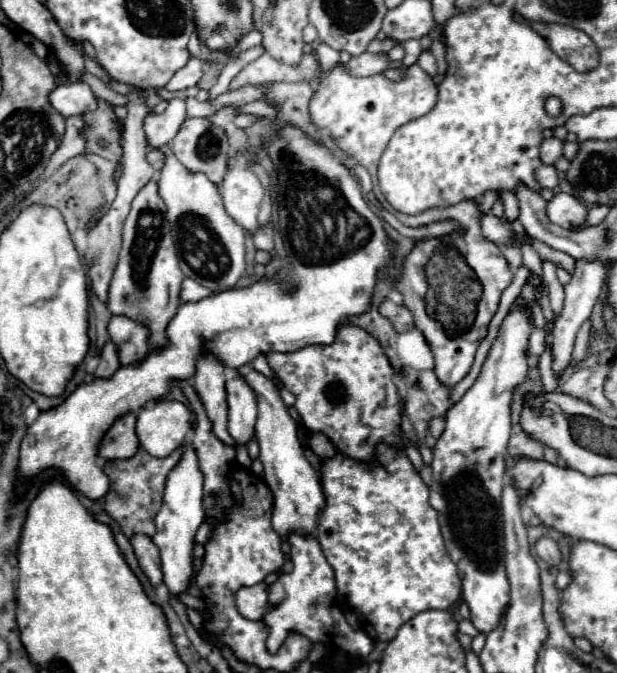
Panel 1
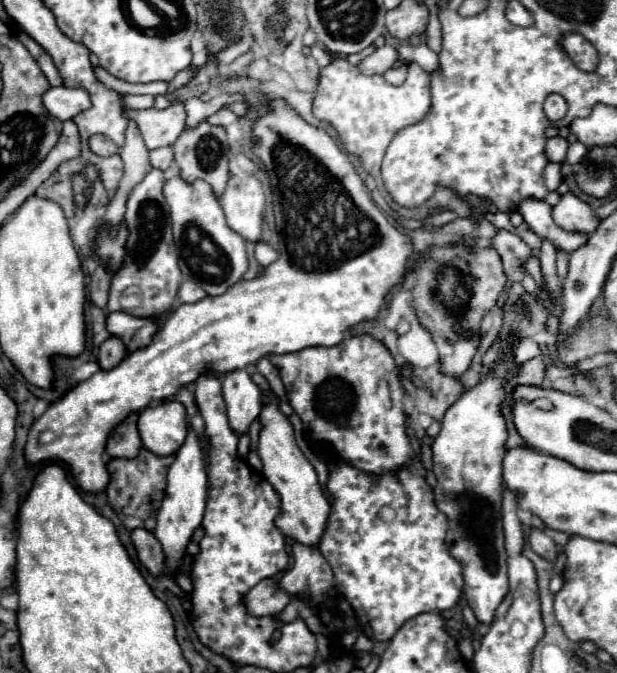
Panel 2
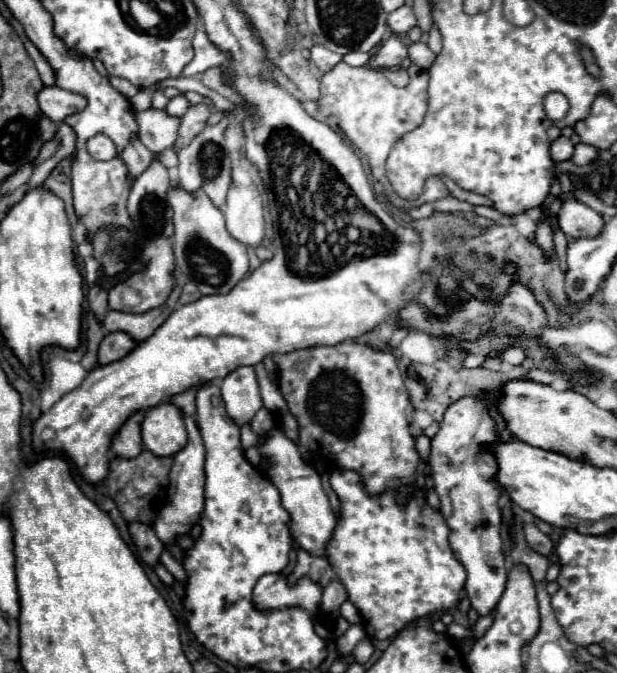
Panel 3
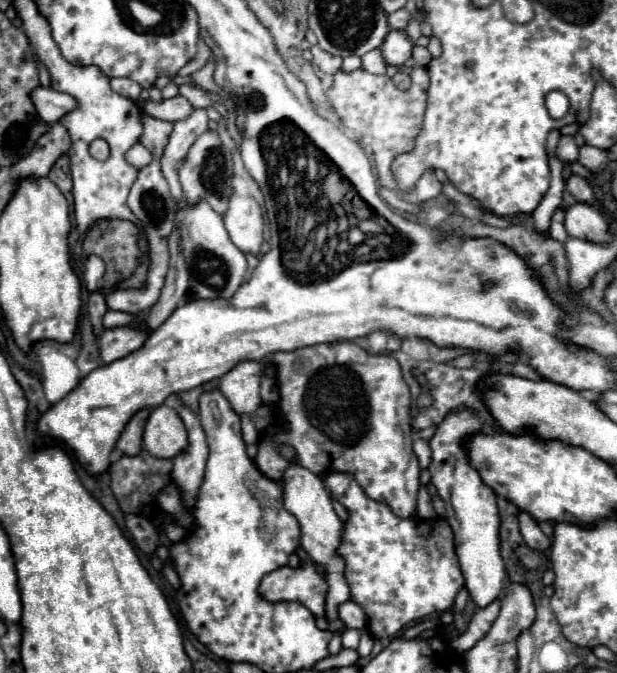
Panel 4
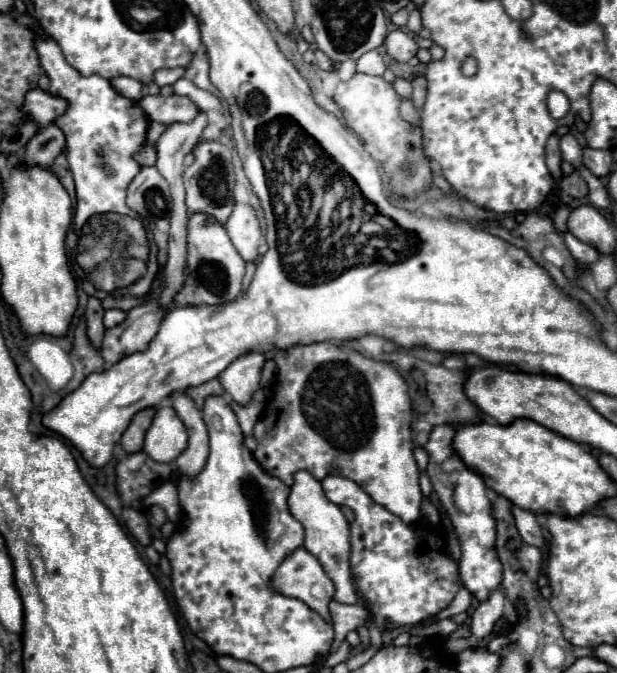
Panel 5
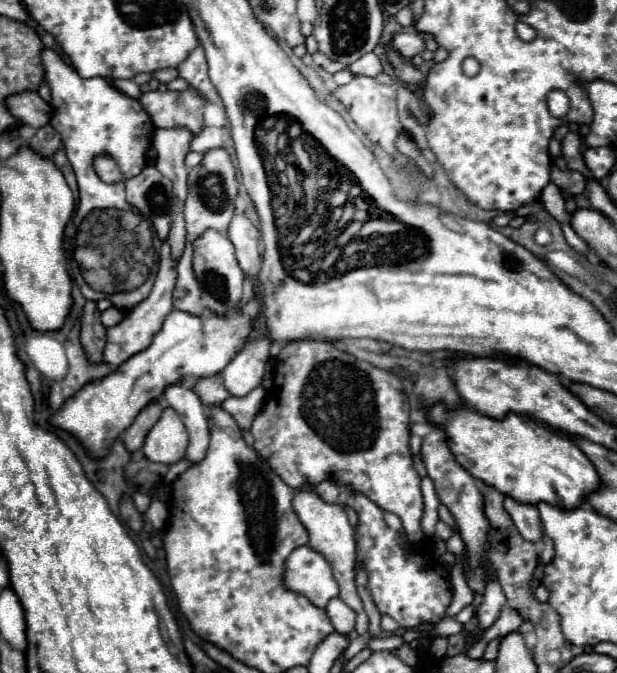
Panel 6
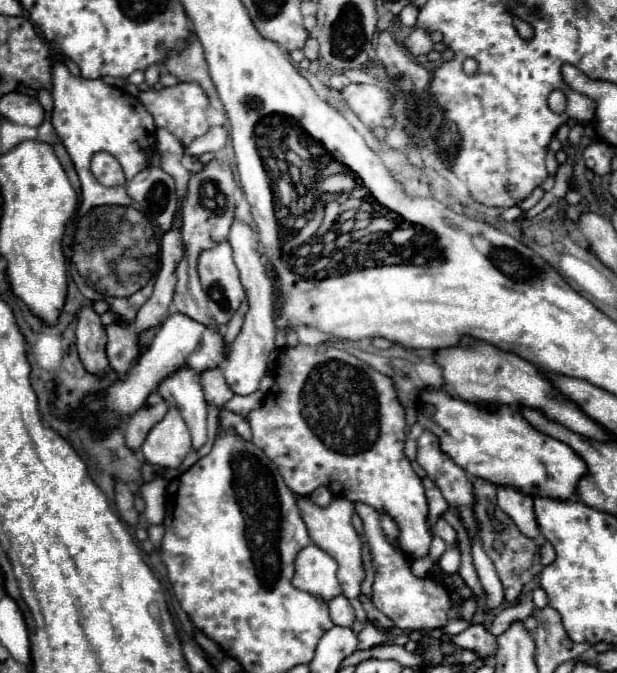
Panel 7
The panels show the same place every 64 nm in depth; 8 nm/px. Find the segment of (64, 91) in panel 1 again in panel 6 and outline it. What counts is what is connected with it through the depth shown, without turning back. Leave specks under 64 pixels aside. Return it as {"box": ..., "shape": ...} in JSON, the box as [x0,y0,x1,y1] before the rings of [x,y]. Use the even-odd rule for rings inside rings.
{"box":[8,92,52,128],"shape":[[[22,92],[16,96],[8,96],[8,110],[16,120],[28,124],[32,128],[42,128],[48,124],[52,114],[52,104],[46,104],[38,92]]]}

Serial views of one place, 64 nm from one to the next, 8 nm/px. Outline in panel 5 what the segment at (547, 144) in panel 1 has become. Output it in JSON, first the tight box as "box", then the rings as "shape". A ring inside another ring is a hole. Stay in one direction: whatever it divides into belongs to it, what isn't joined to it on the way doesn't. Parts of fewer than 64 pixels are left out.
{"box":[560,134,582,170],"shape":[[[566,134],[560,138],[560,150],[562,150],[562,158],[566,162],[570,162],[576,170],[582,168],[582,146],[578,144],[578,140],[572,134]]]}

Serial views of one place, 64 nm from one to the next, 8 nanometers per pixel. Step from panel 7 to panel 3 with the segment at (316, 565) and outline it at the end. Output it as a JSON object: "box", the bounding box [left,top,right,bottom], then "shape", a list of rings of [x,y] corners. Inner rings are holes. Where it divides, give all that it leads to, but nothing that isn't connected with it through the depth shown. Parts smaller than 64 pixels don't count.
{"box":[254,574,324,616],"shape":[[[266,574],[254,588],[254,604],[262,610],[300,606],[316,616],[320,610],[322,590],[324,588],[308,576],[302,576],[300,580],[296,580],[296,584],[290,584],[288,574]]]}

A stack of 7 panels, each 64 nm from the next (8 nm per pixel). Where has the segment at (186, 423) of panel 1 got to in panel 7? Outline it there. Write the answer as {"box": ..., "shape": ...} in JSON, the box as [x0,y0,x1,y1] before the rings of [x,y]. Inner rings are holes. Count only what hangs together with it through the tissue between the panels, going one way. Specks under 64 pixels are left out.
{"box":[142,408,190,468],"shape":[[[176,408],[168,410],[168,414],[148,432],[146,442],[142,444],[146,462],[160,468],[178,468],[190,450],[190,432]]]}

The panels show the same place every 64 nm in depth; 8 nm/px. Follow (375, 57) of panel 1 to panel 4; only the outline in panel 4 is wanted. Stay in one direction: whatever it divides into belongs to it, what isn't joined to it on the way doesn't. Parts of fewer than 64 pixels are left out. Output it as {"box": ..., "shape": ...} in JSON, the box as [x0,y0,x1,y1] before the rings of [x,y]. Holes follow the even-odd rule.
{"box":[382,30,412,66],"shape":[[[390,30],[390,34],[384,40],[382,46],[382,56],[386,64],[392,66],[402,66],[410,56],[412,56],[412,40],[406,36],[404,30]]]}

